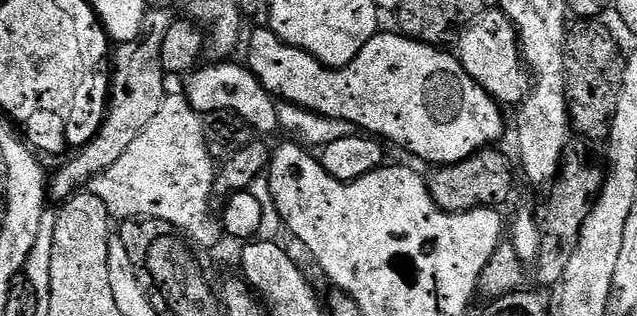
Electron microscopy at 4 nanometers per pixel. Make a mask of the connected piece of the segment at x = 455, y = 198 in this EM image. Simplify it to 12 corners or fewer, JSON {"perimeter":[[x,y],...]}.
{"perimeter":[[501,147],[435,167],[430,193],[445,212],[498,208],[514,192]]}

